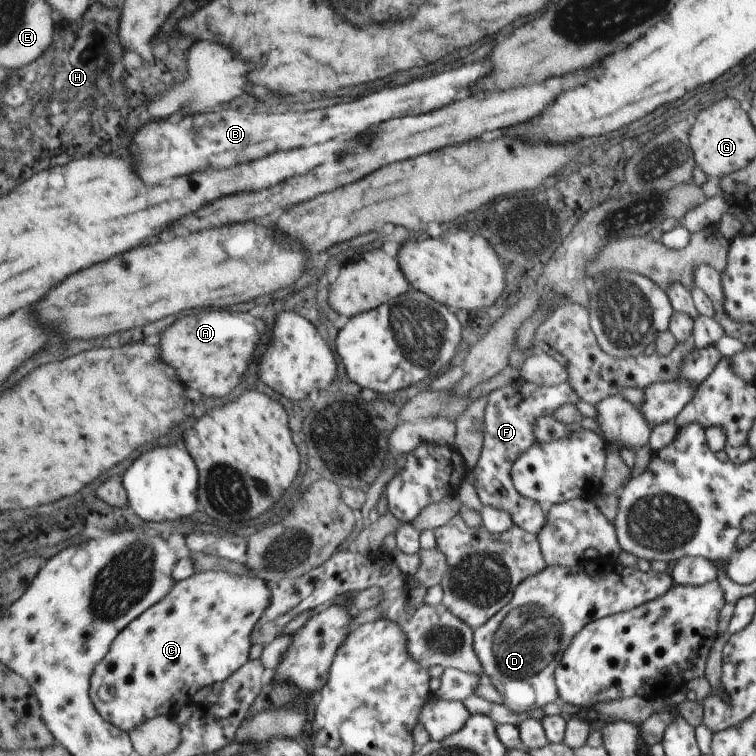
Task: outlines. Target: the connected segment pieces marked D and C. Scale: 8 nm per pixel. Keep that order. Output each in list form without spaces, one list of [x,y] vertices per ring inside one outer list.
[[[598,555],[593,560],[580,559],[571,568],[547,566],[543,571],[521,580],[513,590],[511,600],[484,622],[483,626],[472,629],[473,649],[480,658],[483,679],[503,694],[502,705],[515,714],[531,711],[533,708],[542,708],[549,702],[559,702],[555,670],[581,628],[592,620],[648,603],[657,596],[664,595],[673,584],[672,577],[665,573],[654,572],[651,569],[641,572],[637,567],[624,568],[616,557],[612,556]]]
[[[213,571],[208,573],[195,573],[191,578],[177,581],[176,587],[173,588],[173,592],[169,592],[169,596],[165,596],[159,604],[155,604],[155,606],[149,608],[144,615],[133,620],[133,622],[117,636],[111,650],[109,650],[109,654],[96,666],[96,670],[92,674],[91,696],[93,704],[96,705],[97,712],[100,712],[101,716],[103,716],[106,721],[117,725],[117,728],[128,733],[135,731],[136,728],[139,728],[144,722],[157,716],[177,716],[187,704],[193,703],[193,696],[195,696],[199,690],[203,690],[203,688],[207,688],[207,686],[212,687],[214,684],[227,680],[250,661],[251,646],[253,646],[253,632],[255,631],[257,623],[260,622],[261,616],[265,614],[265,611],[269,608],[269,604],[271,603],[272,589],[269,588],[267,580],[260,575],[240,575],[228,571]]]

